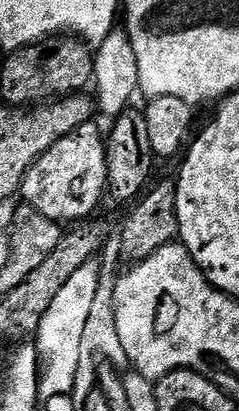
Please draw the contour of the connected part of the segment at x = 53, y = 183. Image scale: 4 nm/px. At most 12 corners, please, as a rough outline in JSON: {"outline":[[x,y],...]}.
{"outline":[[81,125],[40,155],[20,197],[82,223],[107,192],[106,143]]}

